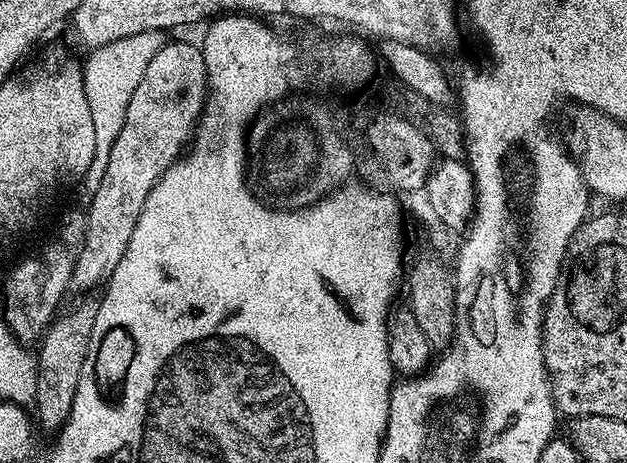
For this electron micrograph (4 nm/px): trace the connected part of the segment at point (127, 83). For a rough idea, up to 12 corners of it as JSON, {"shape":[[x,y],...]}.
{"shape":[[162,32],[100,45],[82,62],[97,139],[88,178],[105,175],[129,99]]}

